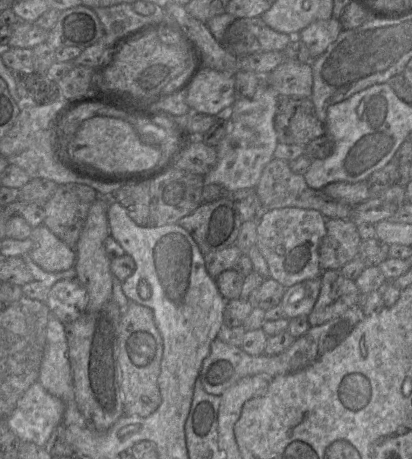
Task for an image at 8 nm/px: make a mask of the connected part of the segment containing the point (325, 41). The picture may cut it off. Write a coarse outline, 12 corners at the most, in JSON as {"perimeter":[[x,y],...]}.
{"perimeter":[[339,19],[318,20],[297,35],[312,60],[342,31]]}

